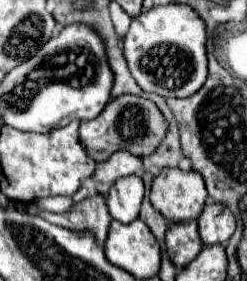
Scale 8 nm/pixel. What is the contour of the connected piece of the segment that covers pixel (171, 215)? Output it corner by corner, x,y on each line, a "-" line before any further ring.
163,168
153,180
149,200
171,224
195,220
207,202
203,176
193,170
183,172
179,168

